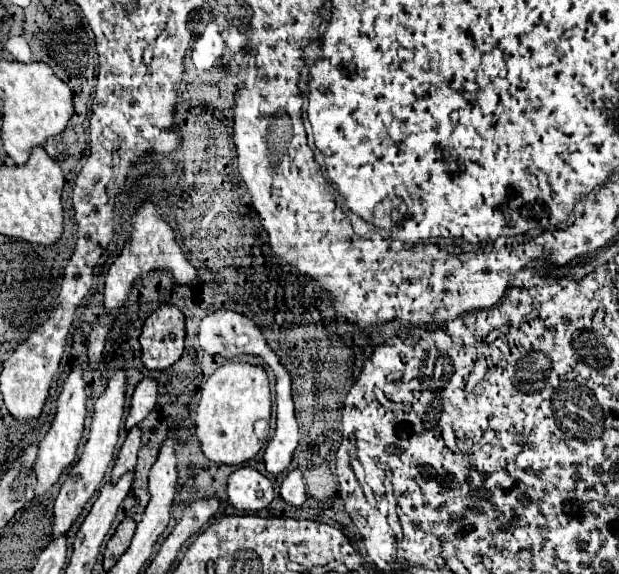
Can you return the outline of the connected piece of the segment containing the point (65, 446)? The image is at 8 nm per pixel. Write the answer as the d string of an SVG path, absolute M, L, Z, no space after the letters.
M74 363L70 375L66 377L62 391L58 395L58 403L56 403L56 415L54 421L48 429L48 433L44 435L44 439L38 443L40 445L40 453L36 459L36 477L38 477L38 485L36 485L36 495L44 495L46 491L52 489L52 485L60 479L60 475L64 473L66 467L72 465L74 457L76 457L76 447L82 439L82 431L84 431L84 419L86 419L86 383L84 383L84 369Z

